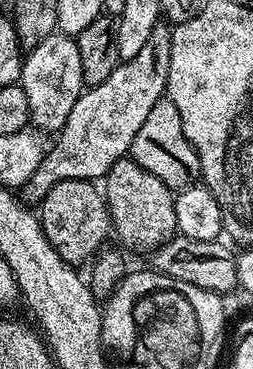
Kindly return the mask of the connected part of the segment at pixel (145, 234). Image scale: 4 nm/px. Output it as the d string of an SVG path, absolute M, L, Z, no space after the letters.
M131 158L117 160L103 177L103 195L109 208L109 223L114 237L118 236L129 248L152 254L159 246L178 235L175 222L174 189L163 186L159 178L143 170Z

